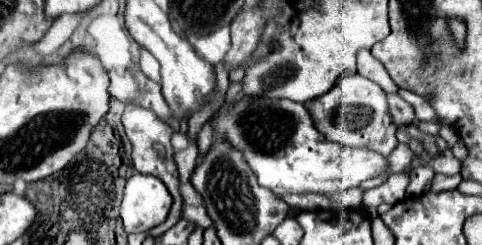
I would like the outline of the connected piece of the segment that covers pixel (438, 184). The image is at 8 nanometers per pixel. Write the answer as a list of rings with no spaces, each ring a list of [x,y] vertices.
[[[436,174],[434,180],[432,180],[432,190],[456,190],[458,184],[462,182],[462,176],[460,174],[454,174],[454,176],[444,176],[444,174]]]

